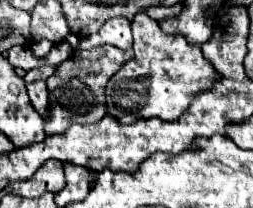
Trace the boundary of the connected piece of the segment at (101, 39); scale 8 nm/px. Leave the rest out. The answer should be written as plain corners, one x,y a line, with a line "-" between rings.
123,17
111,18
103,24
99,32
82,38
77,50
88,50
95,46
113,44
121,50
129,50
133,45
131,23

